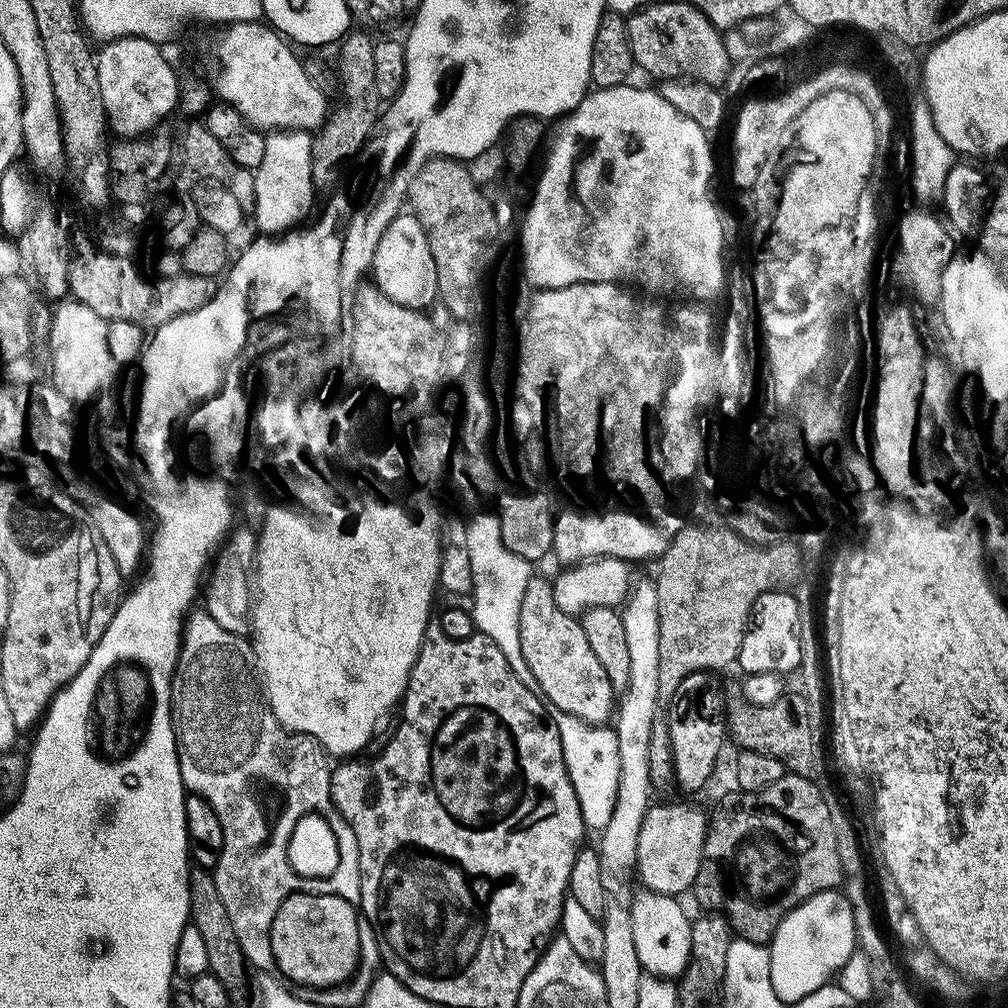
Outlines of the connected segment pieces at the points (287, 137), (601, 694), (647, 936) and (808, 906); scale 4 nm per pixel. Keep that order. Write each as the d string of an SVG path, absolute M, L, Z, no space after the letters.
M281 130L271 133L266 142L266 154L262 158L262 166L258 166L256 173L256 224L264 234L283 234L295 229L297 225L312 212L312 180L314 184L314 165L312 163L312 136L307 132L293 132Z
M539 574L529 579L522 594L522 610L518 610L516 634L518 656L524 659L532 675L531 683L553 709L557 708L557 713L597 726L607 725L613 719L617 693L610 678L606 678L606 670L602 670L602 662L598 662L594 650L590 650L590 642L586 642L579 619L558 610L551 579L543 580Z
M640 890L633 900L630 900L632 913L632 933L634 934L634 950L638 950L641 969L645 973L661 978L678 978L684 973L691 958L691 928L693 921L686 918L682 912L680 900L671 896L663 896L656 892Z
M840 890L819 892L817 896L811 896L781 918L770 941L770 982L778 998L791 1002L806 998L806 994L818 992L822 985L829 983L830 978L837 975L850 954L857 951L854 914L848 896L842 893Z

